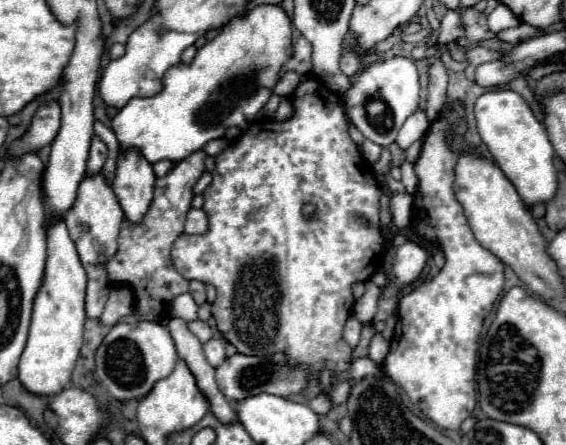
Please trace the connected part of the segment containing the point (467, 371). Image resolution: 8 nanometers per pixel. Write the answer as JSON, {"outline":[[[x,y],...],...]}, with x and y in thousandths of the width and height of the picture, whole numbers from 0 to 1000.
{"outline":[[[804,236],[800,249],[783,249],[783,258],[761,276],[744,348],[733,362],[733,389],[740,398],[730,452],[733,515],[783,555],[790,591],[758,636],[747,636],[708,667],[691,784],[673,820],[677,838],[723,888],[726,906],[783,964],[811,964],[843,910],[843,762],[857,712],[889,654],[892,604],[892,596],[836,533],[818,465],[800,434],[800,380],[811,344],[793,330],[786,308],[793,276],[807,299],[822,299],[814,263],[814,236]]]}

